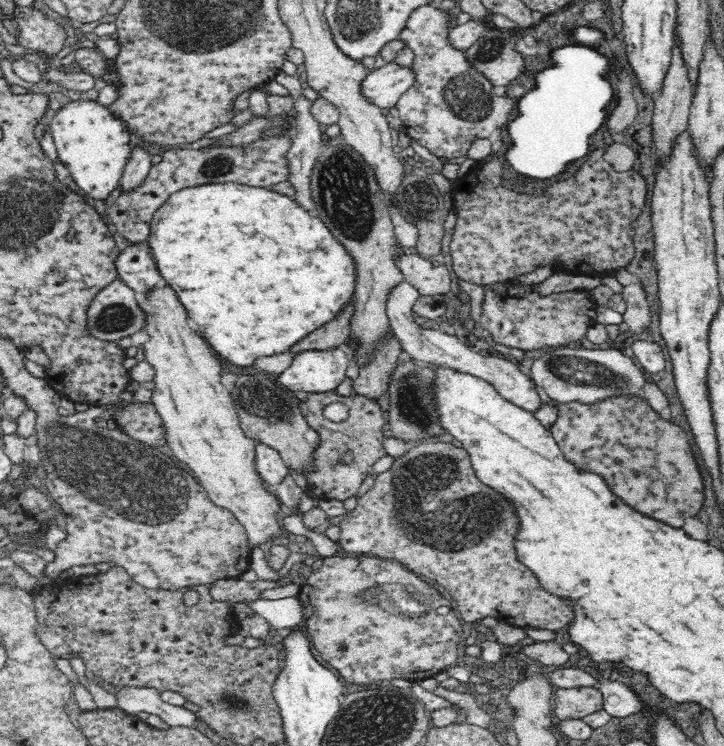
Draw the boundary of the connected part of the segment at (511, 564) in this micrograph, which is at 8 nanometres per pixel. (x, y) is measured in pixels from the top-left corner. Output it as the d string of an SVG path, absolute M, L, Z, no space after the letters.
M429 440L413 444L402 456L392 460L390 470L375 476L375 486L357 500L356 508L341 518L340 549L349 554L373 552L384 558L397 558L426 579L436 581L448 591L461 620L476 622L493 616L523 629L542 628L558 632L576 618L575 600L544 589L540 577L520 559L516 534L520 518L516 506L496 488L484 484L472 463L472 455L450 442Z

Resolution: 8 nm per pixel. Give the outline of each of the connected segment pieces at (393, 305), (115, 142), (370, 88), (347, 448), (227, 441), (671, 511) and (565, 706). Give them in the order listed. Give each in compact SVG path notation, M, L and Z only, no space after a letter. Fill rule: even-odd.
M400 281L394 284L386 296L386 314L389 320L389 326L393 328L396 336L401 340L403 348L418 360L436 364L444 369L452 369L458 373L474 376L477 379L486 381L502 397L502 399L514 404L514 406L534 412L540 404L540 397L536 393L535 384L529 377L526 369L516 366L514 363L502 357L474 352L470 349L467 342L460 336L453 333L442 333L439 330L423 329L414 322L412 317L412 306L419 297L417 288L408 281Z
M72 101L55 114L51 121L50 134L52 134L56 145L59 160L68 169L70 176L76 182L76 186L81 188L88 198L104 202L118 188L126 163L130 160L133 152L130 148L128 127L110 115L103 105L94 101Z
M394 62L368 71L360 82L360 95L376 108L396 108L398 100L412 86L412 71Z
M336 389L322 393L310 393L300 404L308 424L321 433L322 444L316 450L316 465L320 466L320 474L307 478L309 488L320 499L339 499L344 501L355 496L361 484L368 476L375 475L374 464L386 455L383 448L384 436L382 428L386 424L384 412L377 399L353 393L348 396L340 394ZM332 402L342 402L350 408L351 418L341 422L333 422L322 418L322 407Z
M154 284L144 292L144 302L138 304L142 311L142 329L148 334L148 341L142 344L144 358L154 368L154 388L151 404L158 417L165 443L170 447L176 459L185 463L194 471L193 477L204 488L208 497L232 515L246 529L251 545L259 545L266 536L280 530L277 524L277 512L280 502L277 496L267 493L255 472L255 443L243 433L239 415L236 412L231 393L222 385L222 362L216 352L190 328L188 312L182 306L178 294L170 284Z
M628 392L612 394L598 402L560 402L555 407L556 420L548 427L548 432L554 437L561 455L577 472L600 476L612 494L629 508L668 526L680 529L688 518L697 516L704 503L704 491L688 436L682 427L662 418L646 398Z
M593 684L592 686L554 689L552 700L554 700L554 716L560 721L582 719L594 712L605 710L602 691Z

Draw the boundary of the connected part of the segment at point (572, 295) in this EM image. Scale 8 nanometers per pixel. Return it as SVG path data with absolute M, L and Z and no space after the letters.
M517 278L506 281L493 281L482 285L484 300L482 300L482 314L478 325L486 329L493 336L493 340L510 347L524 351L540 349L546 346L562 346L574 342L585 336L586 330L596 324L597 305L589 297L587 291L554 292L554 294L539 291L539 284L522 284Z

